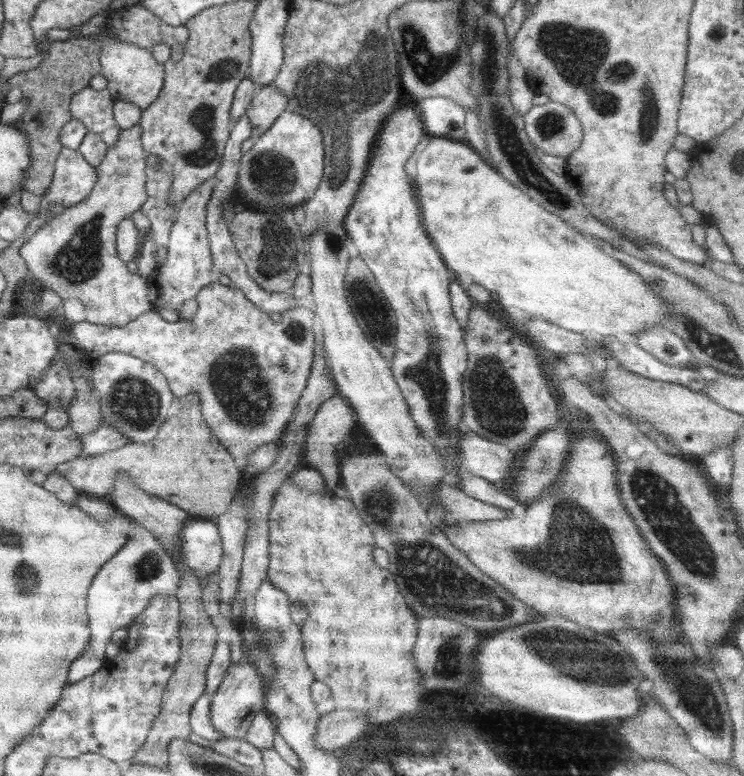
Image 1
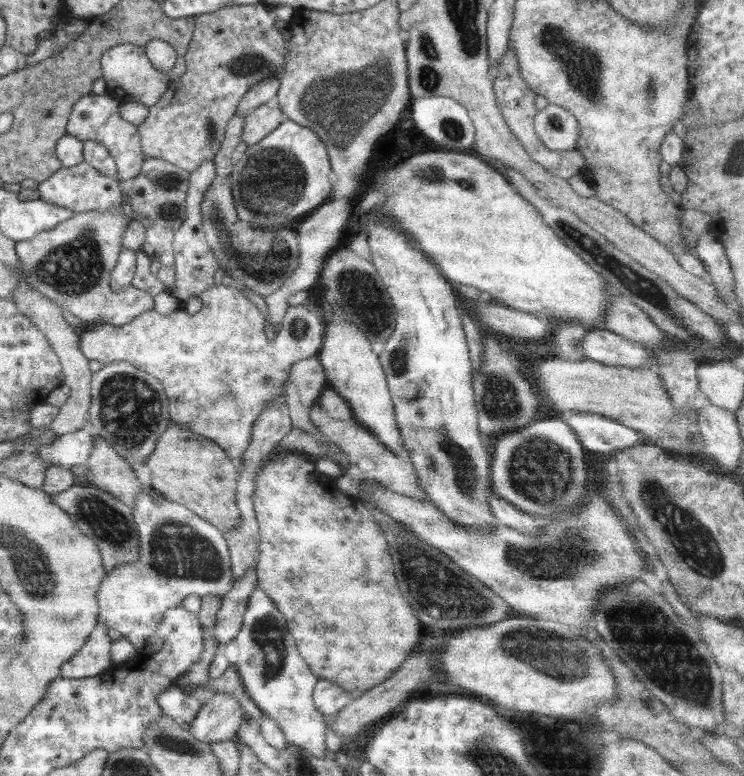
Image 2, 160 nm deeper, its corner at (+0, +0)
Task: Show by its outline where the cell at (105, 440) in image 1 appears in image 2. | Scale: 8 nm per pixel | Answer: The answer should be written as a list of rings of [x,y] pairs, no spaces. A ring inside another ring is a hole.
[[[91,427],[58,435],[53,443],[39,448],[39,457],[46,462],[65,468],[84,465],[93,449],[95,436]]]

